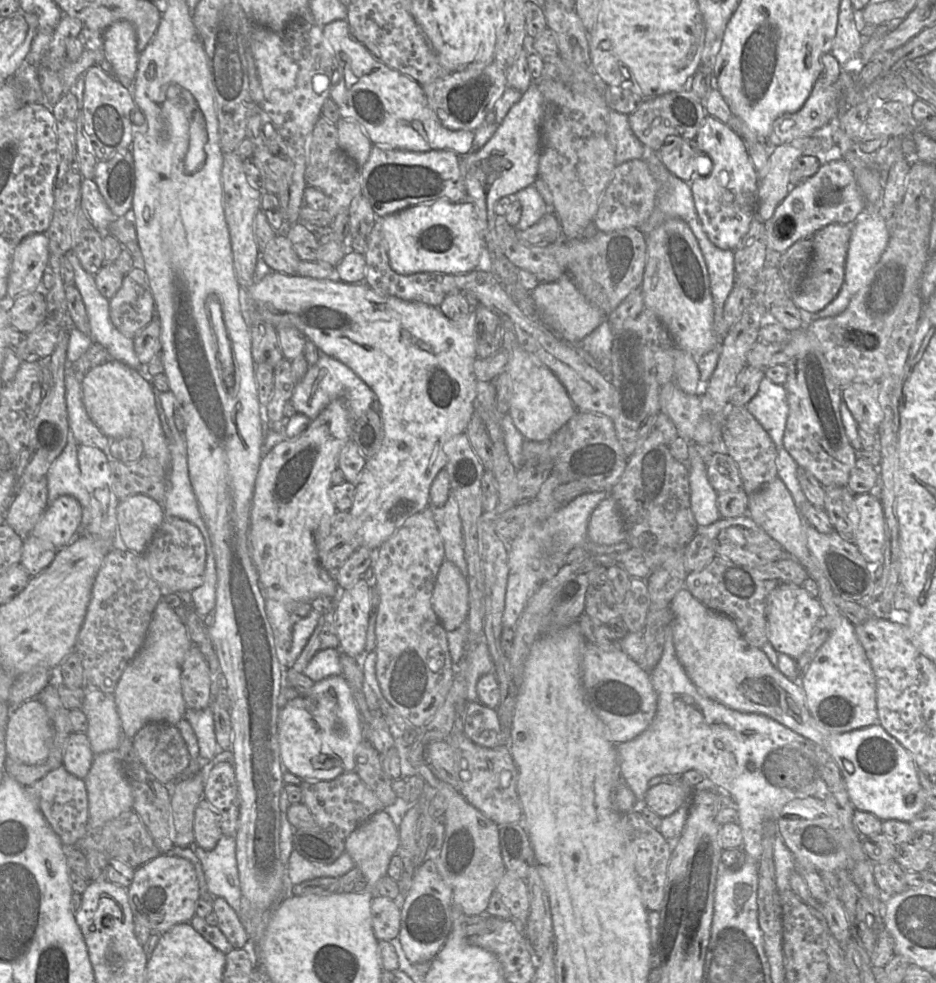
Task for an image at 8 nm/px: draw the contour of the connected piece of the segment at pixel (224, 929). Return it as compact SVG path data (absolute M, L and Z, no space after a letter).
M221 897L215 898L213 913L217 917L216 926L225 935L234 949L244 948L248 943L249 935L238 913Z

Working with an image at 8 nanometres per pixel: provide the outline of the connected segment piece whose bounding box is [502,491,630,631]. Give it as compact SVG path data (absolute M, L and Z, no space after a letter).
M586 492L575 497L567 506L554 512L548 519L540 523L526 526L517 537L508 543L508 579L505 592L505 605L502 624L514 631L522 608L536 588L544 581L552 578L565 565L567 554L574 548L585 549L594 555L621 553L630 548L627 541L613 545L599 545L588 537L590 516L596 506L608 496L608 492Z

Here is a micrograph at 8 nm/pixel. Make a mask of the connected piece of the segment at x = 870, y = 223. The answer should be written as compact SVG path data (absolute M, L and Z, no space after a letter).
M871 207L867 211L867 214L856 219L858 223L855 224L852 231L845 265L844 282L838 295L824 309L808 315L807 320L809 322L833 317L845 311L853 296L866 284L870 273L874 270L874 267L878 264L882 254L886 250L890 239L888 223L878 212L878 207Z

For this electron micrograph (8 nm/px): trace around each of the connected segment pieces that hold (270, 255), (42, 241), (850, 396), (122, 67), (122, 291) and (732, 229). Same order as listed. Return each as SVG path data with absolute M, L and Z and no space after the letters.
M277 234L261 250L261 258L275 272L296 274L300 259L284 234Z
M45 233L23 238L12 256L6 298L14 299L41 289L42 276L48 267L49 241Z
M854 382L843 388L844 404L859 427L877 437L883 420L883 411L878 400L878 382Z
M120 20L104 32L104 58L111 66L114 76L127 88L134 82L140 53L134 26Z
M133 267L124 275L120 289L109 299L109 317L120 333L132 339L155 317L155 303L144 268Z
M707 114L695 142L699 151L712 161L709 175L689 183L697 214L713 244L724 250L734 250L756 218L759 171L768 161L770 146L767 141L749 146L731 127Z

